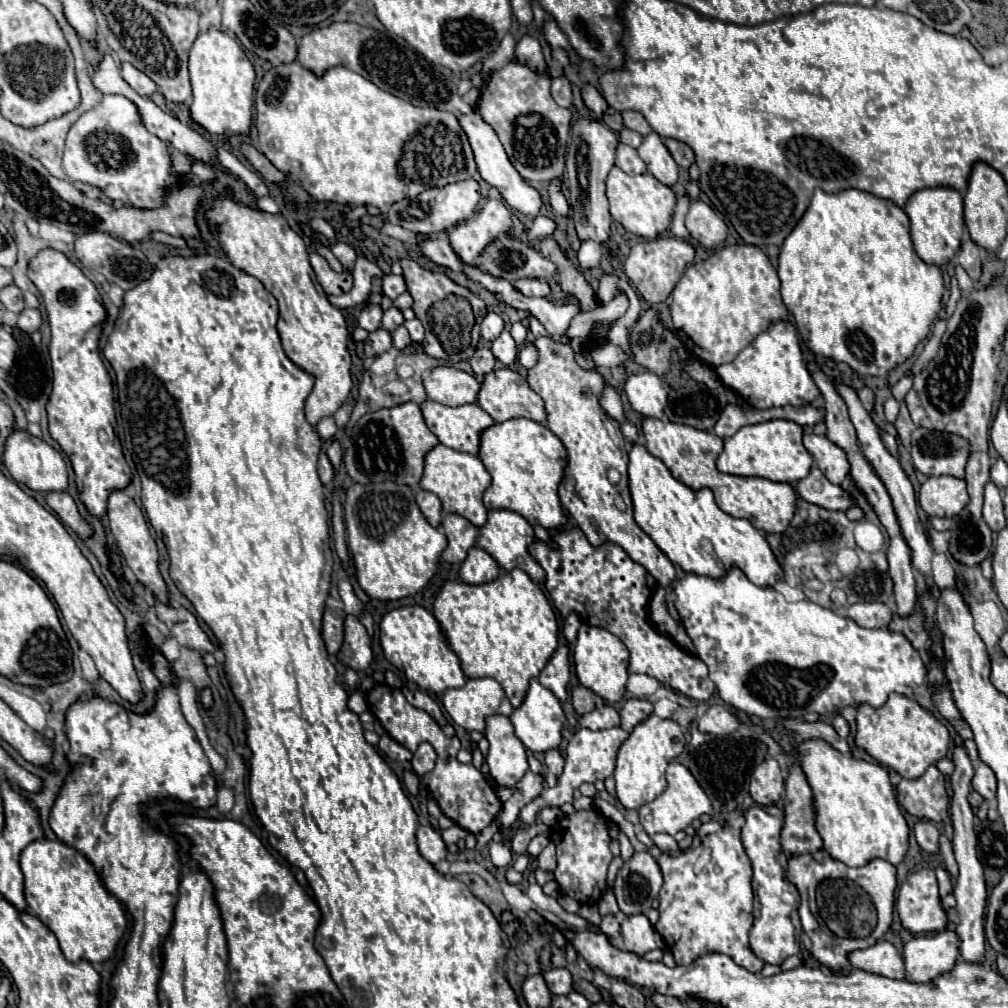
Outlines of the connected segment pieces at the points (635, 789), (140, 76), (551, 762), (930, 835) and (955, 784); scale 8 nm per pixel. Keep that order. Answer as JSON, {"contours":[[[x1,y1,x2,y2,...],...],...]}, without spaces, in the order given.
{"contours":[[[649,715,649,719,639,723,629,735,629,739,621,745,617,755,617,767,613,779,617,785,619,803,625,809,639,809,641,805,659,797,663,789,667,789,665,769,677,755,681,755,683,747,685,747,685,737,675,721]],[[123,63,121,75,143,97,149,97,149,95,153,95,157,91,157,85,145,73,141,73,139,69,135,69,131,63]],[[551,749,545,753,545,767,547,767,547,781,555,781,565,767,565,759,557,749]],[[919,821,915,827,913,827,913,833,917,837,917,843,919,847,925,851,925,853,939,853,939,829,931,823,931,821]],[[955,747,953,759,955,771,951,775,951,787,953,787,953,799,951,799,951,819,955,827,955,837,953,837,953,853,959,863,959,877,955,881,953,895,957,899,957,911,961,915,961,923,957,925,957,935,961,939,961,957,971,963,983,963,985,961,985,933,983,933,983,913,985,913,985,903,987,903,987,891,985,891,985,879,983,879,983,867,977,859,975,853,975,843,977,837,973,833,973,811,969,807,967,795,973,779,973,765,967,755,965,747]]]}

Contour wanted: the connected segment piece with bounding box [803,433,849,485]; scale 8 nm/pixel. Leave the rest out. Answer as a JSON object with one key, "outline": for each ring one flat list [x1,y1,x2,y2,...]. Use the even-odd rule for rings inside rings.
{"outline":[[805,433,803,445,813,455,817,467,831,483,839,485,845,479,845,475,849,473,849,461,843,449,839,449,825,435,815,435,815,433]]}

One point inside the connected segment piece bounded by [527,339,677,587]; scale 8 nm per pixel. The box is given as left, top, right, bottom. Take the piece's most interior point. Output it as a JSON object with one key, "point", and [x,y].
{"point":[571,394]}

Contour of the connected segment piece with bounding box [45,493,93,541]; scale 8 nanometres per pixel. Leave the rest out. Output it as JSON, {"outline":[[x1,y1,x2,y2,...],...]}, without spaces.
{"outline":[[45,493,49,507,61,517,65,525,69,525,83,541,93,535,93,527,79,515,75,501,69,493]]}

